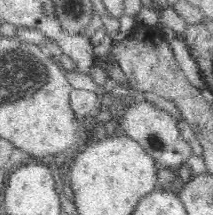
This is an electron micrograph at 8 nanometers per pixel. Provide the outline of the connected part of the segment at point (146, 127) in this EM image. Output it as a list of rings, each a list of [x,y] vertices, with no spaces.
[[[138,98],[133,105],[126,108],[119,123],[119,131],[140,143],[146,149],[146,153],[156,159],[159,166],[177,169],[191,156],[190,145],[180,134],[177,120],[170,113],[160,110],[143,98]]]

